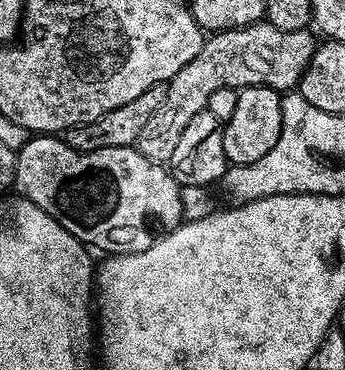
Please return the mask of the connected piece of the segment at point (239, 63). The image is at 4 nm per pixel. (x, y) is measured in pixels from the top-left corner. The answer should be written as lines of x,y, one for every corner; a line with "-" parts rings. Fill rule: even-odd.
268,21
254,22
250,26
238,26
235,30
219,30
203,41
200,52
188,60
176,76
166,83
164,100
156,113
144,124
136,143
136,149
153,162
169,163
176,143
180,140
188,120
206,109
208,96
216,88
243,90
246,86
267,86
279,92
290,92
304,76
316,49
316,41
309,29
300,32
280,32

